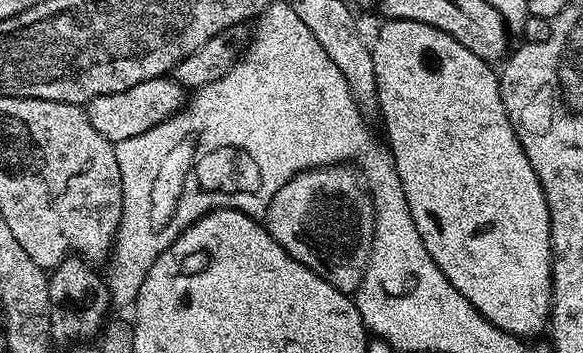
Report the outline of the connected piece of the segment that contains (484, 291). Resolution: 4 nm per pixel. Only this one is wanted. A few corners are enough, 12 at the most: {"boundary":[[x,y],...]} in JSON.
{"boundary":[[420,21],[372,39],[378,111],[440,273],[550,321],[550,214],[499,72]]}

